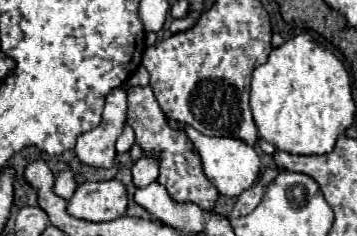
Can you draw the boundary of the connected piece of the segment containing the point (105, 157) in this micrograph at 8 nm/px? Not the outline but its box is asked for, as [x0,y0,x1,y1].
[75,88,127,168]

